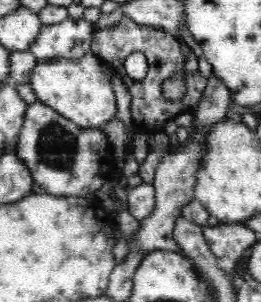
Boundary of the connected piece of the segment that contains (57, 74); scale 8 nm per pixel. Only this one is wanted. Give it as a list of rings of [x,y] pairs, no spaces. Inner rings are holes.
[[[92,51],[78,61],[38,60],[36,68],[33,68],[29,76],[29,85],[37,93],[39,102],[54,108],[83,128],[102,128],[114,120],[117,114],[117,98],[113,94],[113,84]]]

